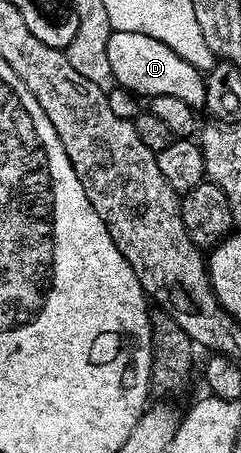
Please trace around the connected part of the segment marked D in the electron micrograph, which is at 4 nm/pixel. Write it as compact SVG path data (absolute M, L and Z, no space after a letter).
M133 30L113 31L107 41L110 69L119 86L132 94L151 99L154 96L179 97L186 104L203 106L205 99L205 76L188 61L183 61L168 45L163 45L154 37Z

